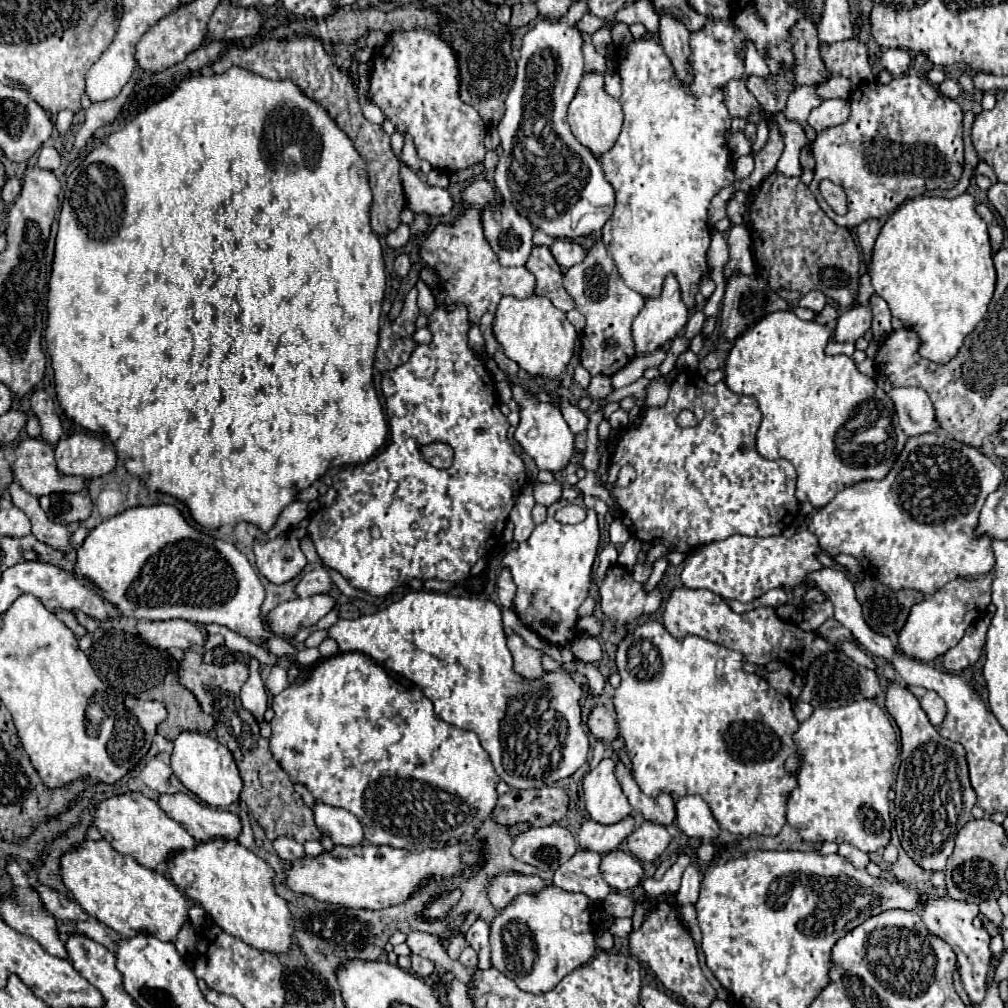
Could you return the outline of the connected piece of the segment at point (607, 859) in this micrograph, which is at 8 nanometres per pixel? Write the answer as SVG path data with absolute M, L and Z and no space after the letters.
M615 849L603 857L601 873L603 879L619 893L639 887L643 879L641 861L623 849Z

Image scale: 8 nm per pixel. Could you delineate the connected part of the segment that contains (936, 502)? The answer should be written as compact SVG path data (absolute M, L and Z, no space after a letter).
M923 433L923 435L917 435L917 437L911 437L899 459L893 463L891 471L879 479L879 481L859 481L843 491L839 491L835 495L835 499L831 503L827 503L825 507L817 509L809 521L809 531L817 535L819 539L819 547L823 553L831 555L831 557L837 557L841 553L847 553L847 555L853 555L861 565L863 565L863 571L881 579L881 583L885 583L887 587L893 587L893 589L915 589L915 591L921 591L925 597L931 597L939 587L943 587L945 583L949 583L951 579L957 579L957 577L973 577L973 575L983 575L983 573L989 573L993 569L993 563L995 563L995 557L993 557L993 549L991 549L991 541L987 537L979 537L979 539L973 539L973 529L977 527L977 519L979 519L979 511L987 499L989 493L993 493L1003 481L1003 473L1001 469L987 457L983 455L977 447L973 445L967 445L967 443L961 443L949 435L943 435L943 433Z

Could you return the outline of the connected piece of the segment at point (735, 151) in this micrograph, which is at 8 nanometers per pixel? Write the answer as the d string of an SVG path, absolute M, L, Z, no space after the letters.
M742 131L732 132L732 136L728 141L728 147L731 151L731 157L736 160L740 156L748 155L750 153L752 143Z

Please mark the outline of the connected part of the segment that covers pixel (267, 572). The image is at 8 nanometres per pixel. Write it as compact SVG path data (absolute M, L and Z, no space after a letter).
M289 533L279 535L277 539L265 543L255 541L253 551L261 575L265 575L271 583L277 585L291 581L307 565L307 559L299 549L299 539L295 537L295 549L293 549Z

